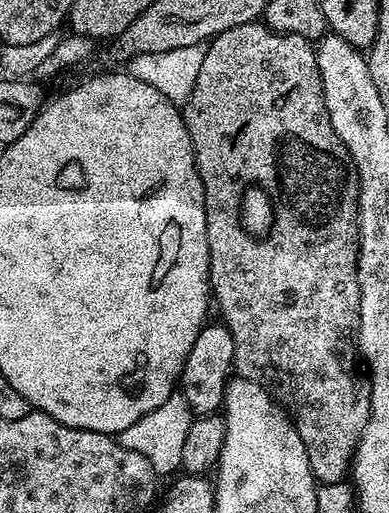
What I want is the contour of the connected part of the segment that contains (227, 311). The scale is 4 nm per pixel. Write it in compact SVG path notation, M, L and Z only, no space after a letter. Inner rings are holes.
M262 22L245 24L244 26L232 26L232 30L224 30L206 44L204 62L200 62L200 74L196 74L196 86L192 90L192 94L187 98L186 103L181 105L180 111L182 113L182 120L186 123L190 140L194 144L194 161L196 162L198 173L200 174L202 185L204 186L204 210L206 211L206 229L208 230L208 258L210 259L210 291L212 293L213 303L216 305L216 312L218 308L219 314L222 315L219 316L221 323L225 324L226 328L232 334L232 342L234 343L234 367L237 375L248 378L249 380L254 380L260 386L264 386L266 391L269 392L292 417L296 430L308 450L308 462L312 466L312 474L319 485L345 481L348 473L351 471L354 451L360 442L360 438L364 434L364 426L368 422L368 414L370 413L370 386L363 377L362 380L358 377L358 368L360 372L360 360L356 355L356 333L358 331L358 315L360 314L360 282L358 281L358 175L354 169L354 163L350 160L348 150L340 142L336 130L332 130L332 122L330 121L330 115L326 109L326 103L324 102L324 90L322 89L322 79L320 78L320 70L318 69L315 45L311 43L311 41L303 38L300 34L274 32L272 29L267 28L265 23ZM251 186L263 188L270 196L272 203L274 203L274 224L270 227L269 234L261 238L250 236L242 228L242 195L244 195L247 188Z

